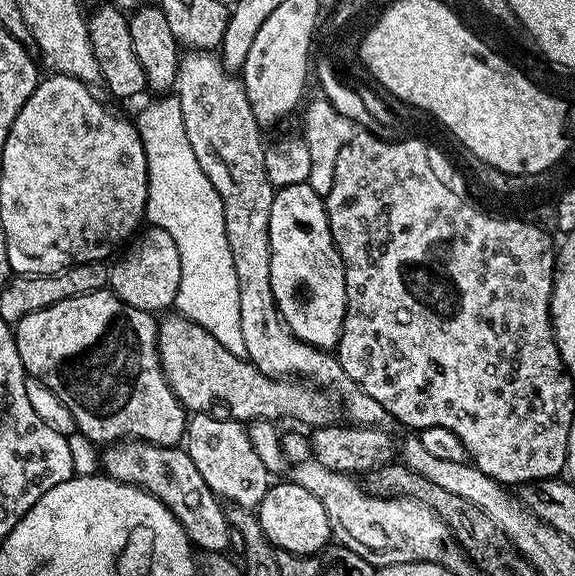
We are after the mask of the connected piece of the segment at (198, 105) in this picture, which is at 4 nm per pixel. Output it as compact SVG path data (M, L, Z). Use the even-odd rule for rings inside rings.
M188 49L181 54L174 91L182 105L182 125L186 125L186 137L190 140L190 149L194 149L194 157L198 157L198 165L202 165L202 173L210 177L210 185L214 185L218 197L222 197L226 241L230 241L230 253L234 257L234 273L238 277L238 313L248 362L253 363L258 370L267 375L299 377L316 384L321 389L327 389L338 396L343 414L349 415L352 418L349 420L353 424L361 427L383 428L384 422L389 422L390 419L388 411L382 409L382 405L378 405L378 401L374 401L370 393L366 393L346 374L339 358L327 350L303 343L284 326L280 318L280 311L276 308L270 289L270 205L274 188L267 179L264 160L266 142L264 143L263 137L260 136L262 124L250 109L250 101L244 92L243 82L230 74L228 68L220 62L219 54Z

